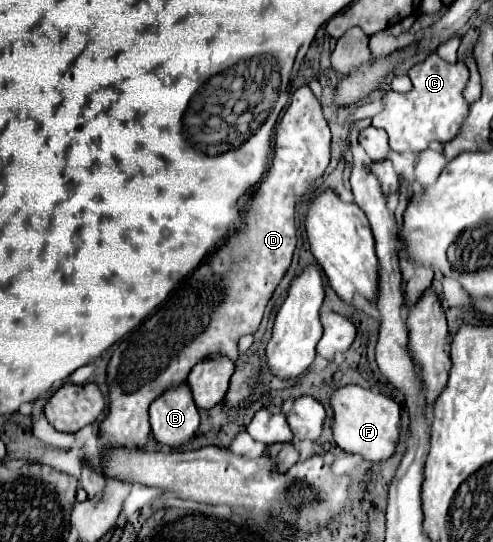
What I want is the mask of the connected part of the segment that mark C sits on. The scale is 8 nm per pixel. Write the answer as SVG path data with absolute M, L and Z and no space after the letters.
M430 54L424 62L418 62L410 68L410 80L414 88L408 94L396 94L388 90L382 96L384 108L372 118L374 128L386 130L390 138L390 148L394 152L422 152L430 142L450 142L468 114L468 102L462 96L462 90L468 82L468 68L462 62L450 64L438 54Z

